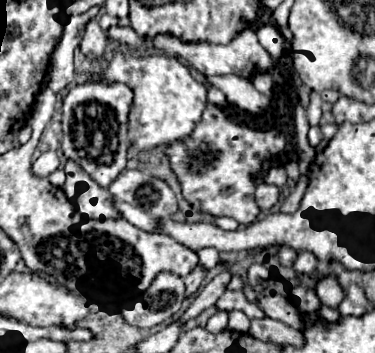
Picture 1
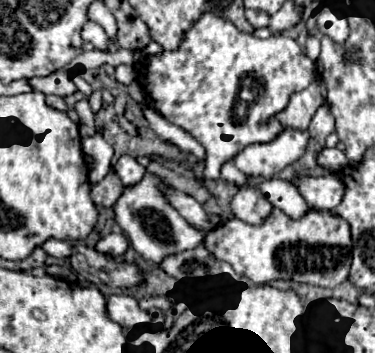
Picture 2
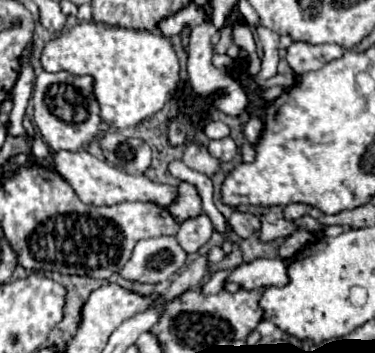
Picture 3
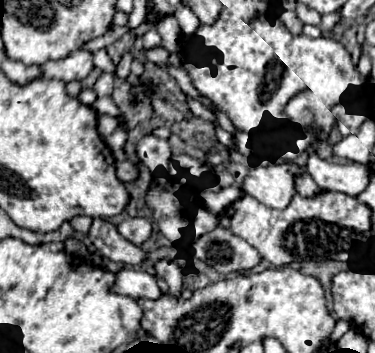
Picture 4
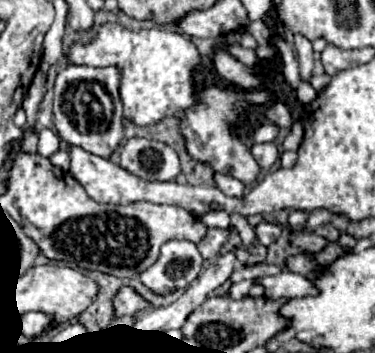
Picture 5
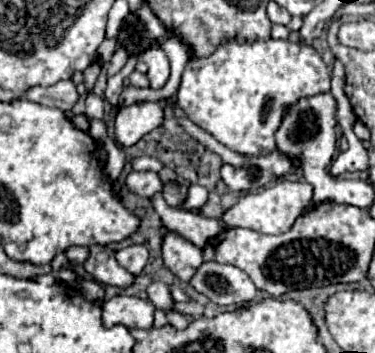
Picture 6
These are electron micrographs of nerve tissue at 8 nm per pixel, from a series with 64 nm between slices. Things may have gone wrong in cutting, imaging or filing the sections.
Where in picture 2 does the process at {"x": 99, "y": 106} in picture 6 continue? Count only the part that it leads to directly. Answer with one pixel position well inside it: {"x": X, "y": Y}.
{"x": 87, "y": 127}

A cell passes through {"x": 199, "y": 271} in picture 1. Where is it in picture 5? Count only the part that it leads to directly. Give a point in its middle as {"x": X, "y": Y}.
{"x": 213, "y": 241}

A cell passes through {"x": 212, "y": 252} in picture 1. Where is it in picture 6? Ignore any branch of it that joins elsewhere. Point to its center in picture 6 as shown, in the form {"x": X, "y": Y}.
{"x": 196, "y": 228}

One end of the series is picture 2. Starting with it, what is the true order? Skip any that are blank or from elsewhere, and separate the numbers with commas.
2, 4, 6, 3, 5, 1

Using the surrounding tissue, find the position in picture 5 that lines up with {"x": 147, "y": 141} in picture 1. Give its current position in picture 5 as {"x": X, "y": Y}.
{"x": 141, "y": 111}

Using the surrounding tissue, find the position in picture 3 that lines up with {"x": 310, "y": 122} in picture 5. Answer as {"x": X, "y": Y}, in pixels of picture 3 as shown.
{"x": 277, "y": 118}

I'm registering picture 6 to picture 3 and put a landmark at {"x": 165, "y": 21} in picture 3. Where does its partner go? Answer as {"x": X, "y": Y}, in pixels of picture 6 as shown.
{"x": 195, "y": 45}

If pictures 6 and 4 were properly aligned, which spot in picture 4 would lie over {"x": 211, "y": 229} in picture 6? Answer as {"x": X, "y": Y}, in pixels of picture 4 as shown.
{"x": 219, "y": 200}

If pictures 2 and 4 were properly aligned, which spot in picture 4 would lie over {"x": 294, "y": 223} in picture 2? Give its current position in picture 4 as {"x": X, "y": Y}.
{"x": 308, "y": 207}

